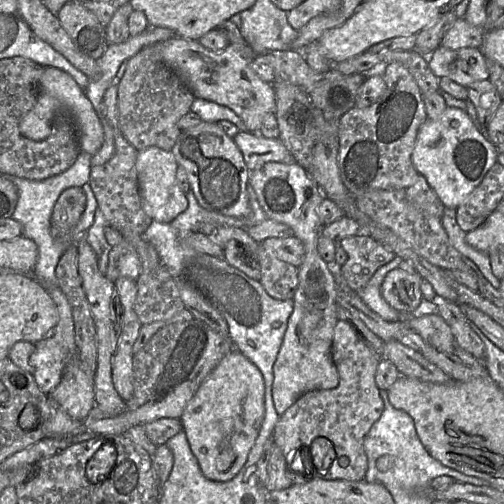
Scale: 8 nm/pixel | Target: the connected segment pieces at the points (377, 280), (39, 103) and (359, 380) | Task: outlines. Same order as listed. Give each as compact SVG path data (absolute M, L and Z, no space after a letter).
M395 257L391 262L380 267L376 271L366 287L361 290L354 290L371 310L389 322L398 321L400 312L392 308L383 298L381 294L381 285L387 273L398 268L402 261L406 260Z
M45 67L38 84L36 104L19 123L21 134L33 141L45 140L51 134L55 116L62 110L66 110L75 122L80 151L94 156L104 142L100 117L78 83L68 73L55 67Z
M338 320L334 328L331 354L339 374L338 385L332 389L305 392L279 417L274 427L273 443L281 449L288 463L290 454L291 462L297 458L300 466L299 449L309 447L317 437L330 440L335 450L335 459L329 468L312 470L309 480L296 467L295 473L289 468L288 477L292 485L305 484L314 479L360 481L367 471L364 438L384 410L380 389L375 383L375 373L382 355L369 348L342 320Z

